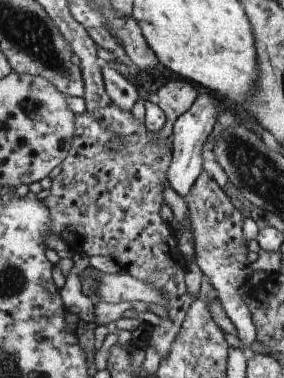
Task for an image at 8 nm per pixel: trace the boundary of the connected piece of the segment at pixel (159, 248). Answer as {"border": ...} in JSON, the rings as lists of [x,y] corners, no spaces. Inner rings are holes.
{"border":[[[87,111],[78,114],[77,135],[72,149],[62,163],[62,172],[52,179],[51,195],[46,198],[46,207],[50,207],[53,221],[50,232],[56,233],[56,221],[58,229],[70,227],[76,231],[78,219],[82,231],[80,239],[84,237],[80,251],[89,257],[111,255],[122,269],[130,271],[131,276],[155,285],[168,298],[168,319],[161,319],[160,326],[141,327],[140,342],[131,343],[139,349],[156,347],[162,359],[169,353],[168,349],[175,341],[174,335],[180,325],[184,325],[186,311],[196,299],[190,297],[184,283],[187,259],[180,254],[179,243],[170,225],[160,217],[160,207],[165,203],[164,171],[169,171],[173,151],[166,139],[144,128],[126,137],[115,136],[110,131],[104,134],[104,129]],[[156,136],[160,137],[159,141],[152,140]]]}

